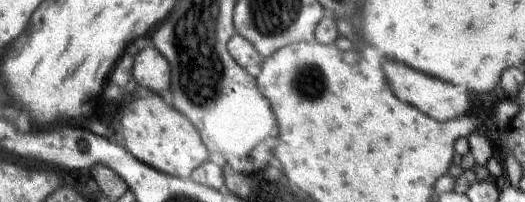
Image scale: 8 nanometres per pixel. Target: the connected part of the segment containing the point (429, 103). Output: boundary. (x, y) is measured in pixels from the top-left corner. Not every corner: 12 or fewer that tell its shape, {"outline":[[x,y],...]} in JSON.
{"outline":[[384,59],[398,99],[445,122],[470,113],[463,87]]}

